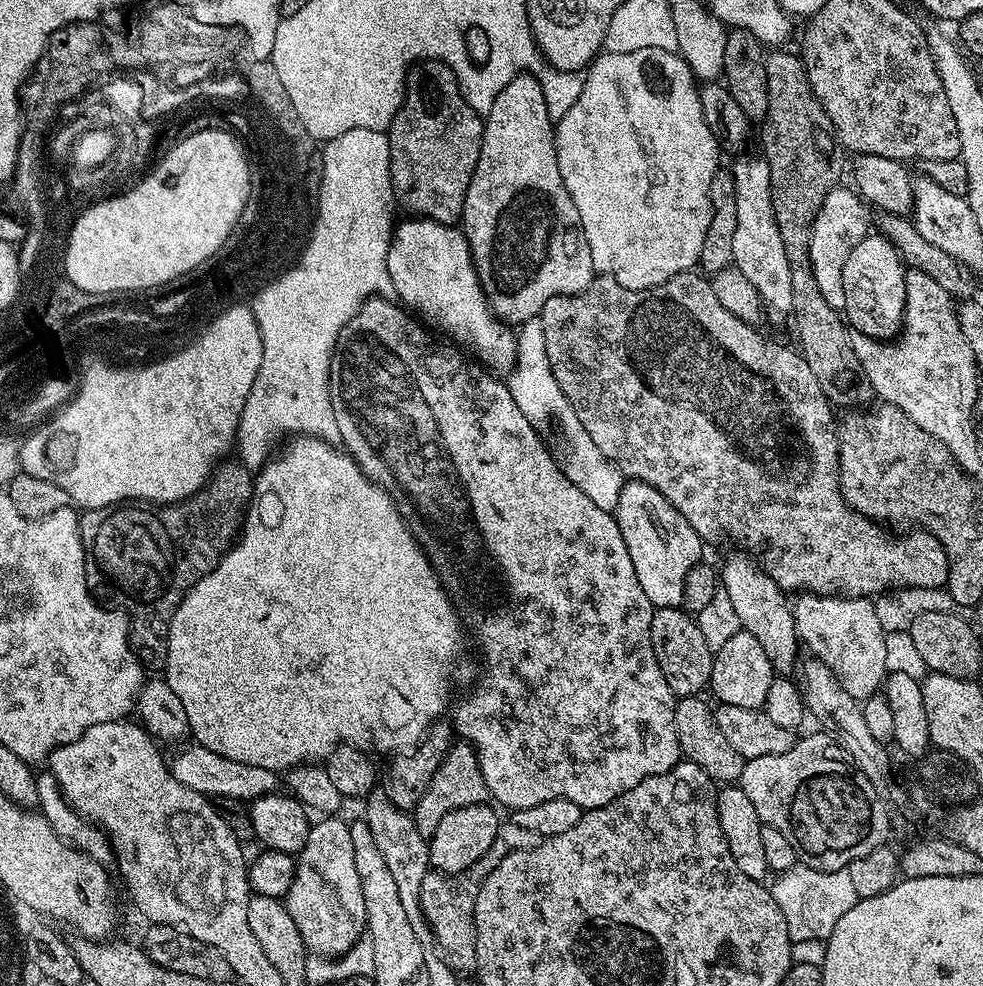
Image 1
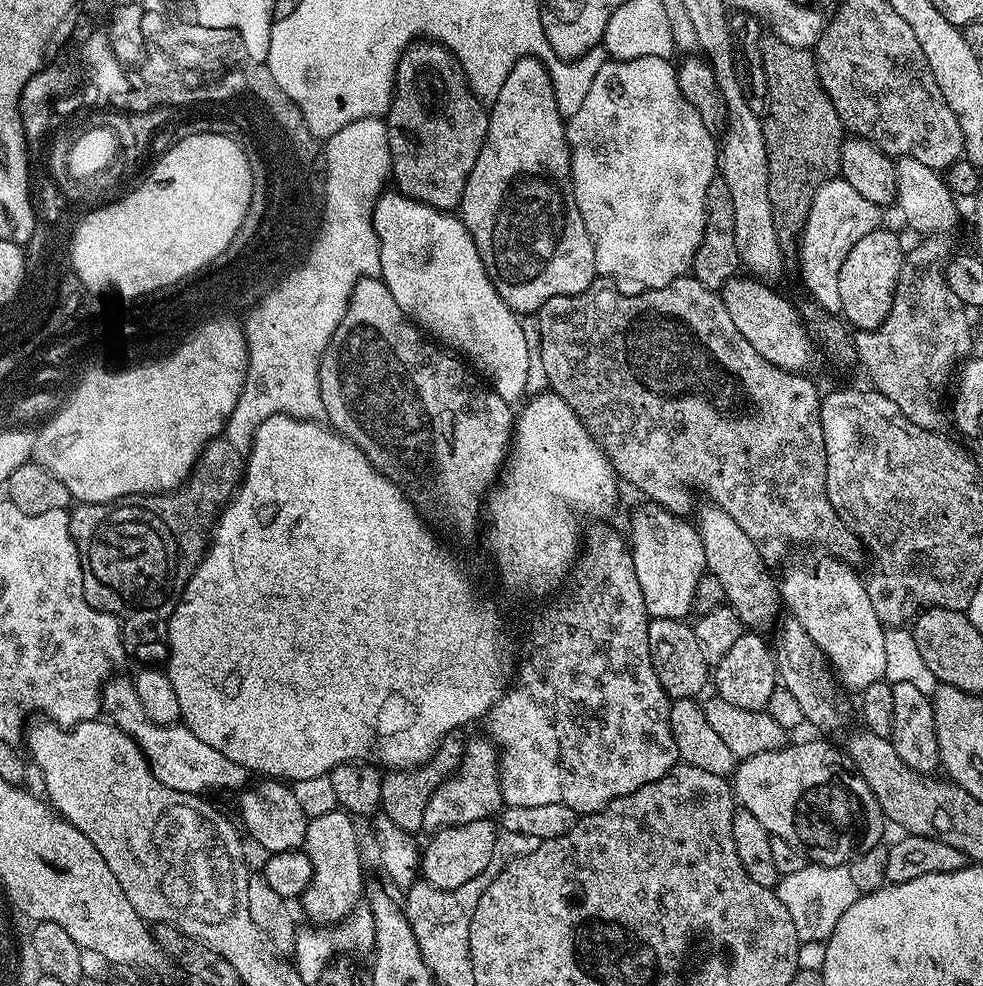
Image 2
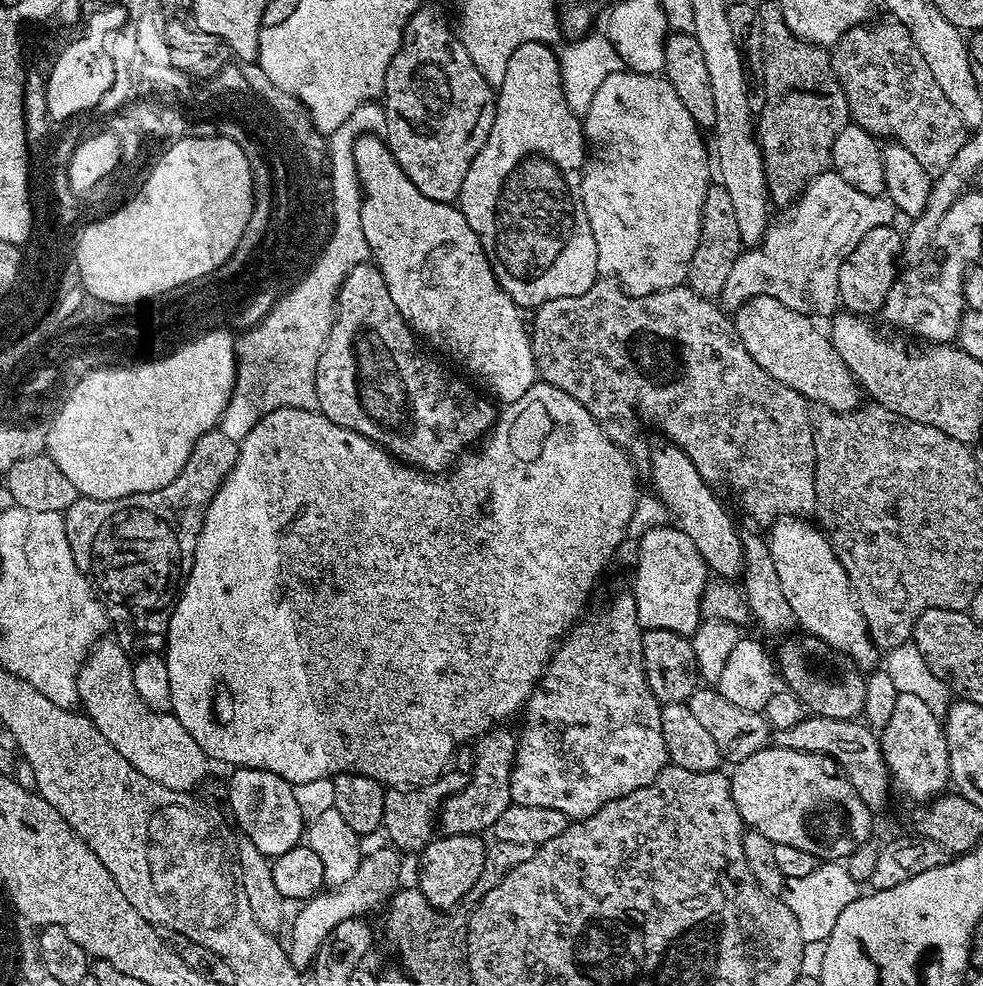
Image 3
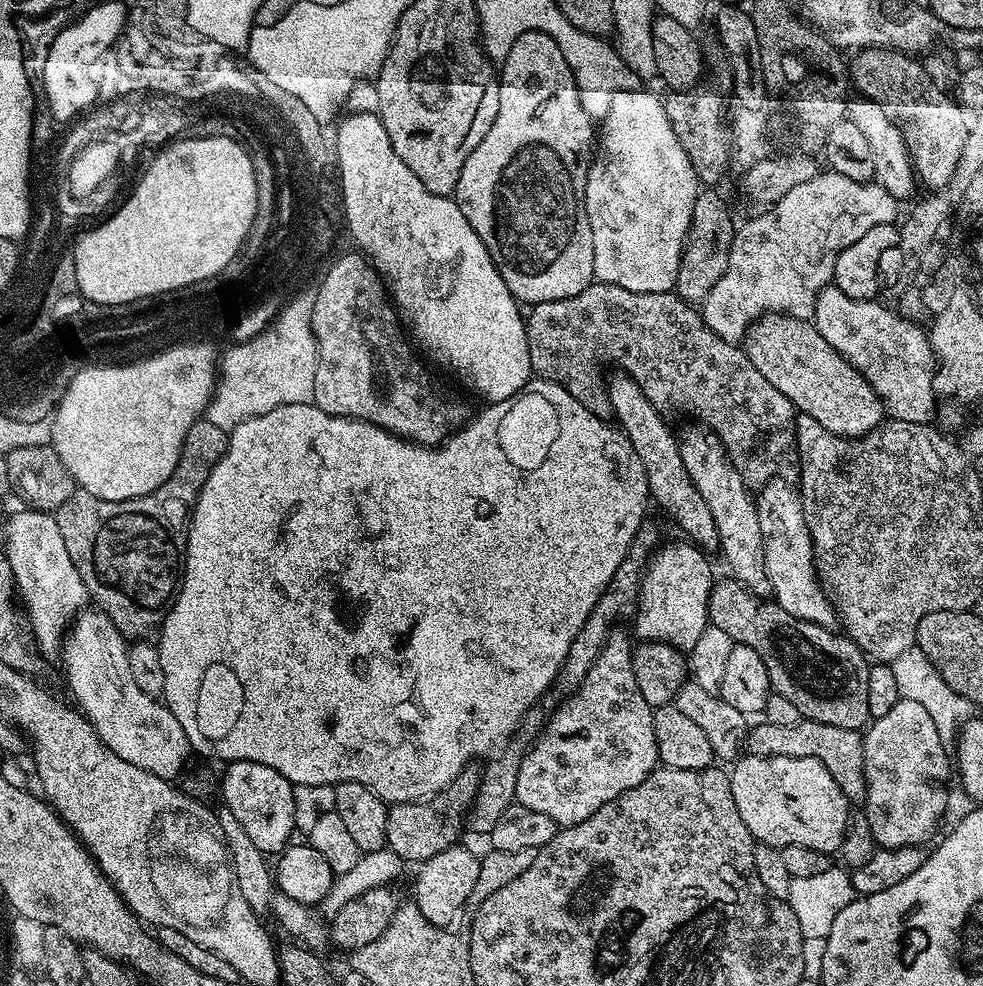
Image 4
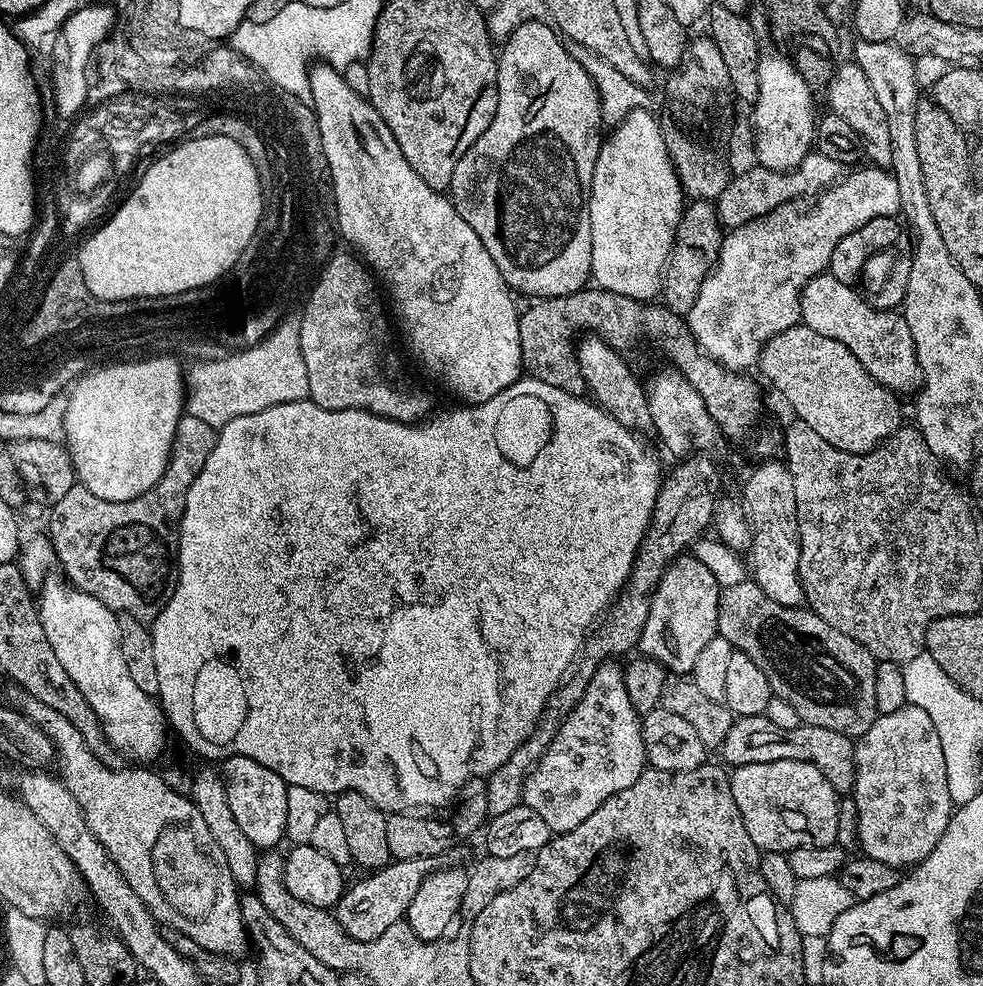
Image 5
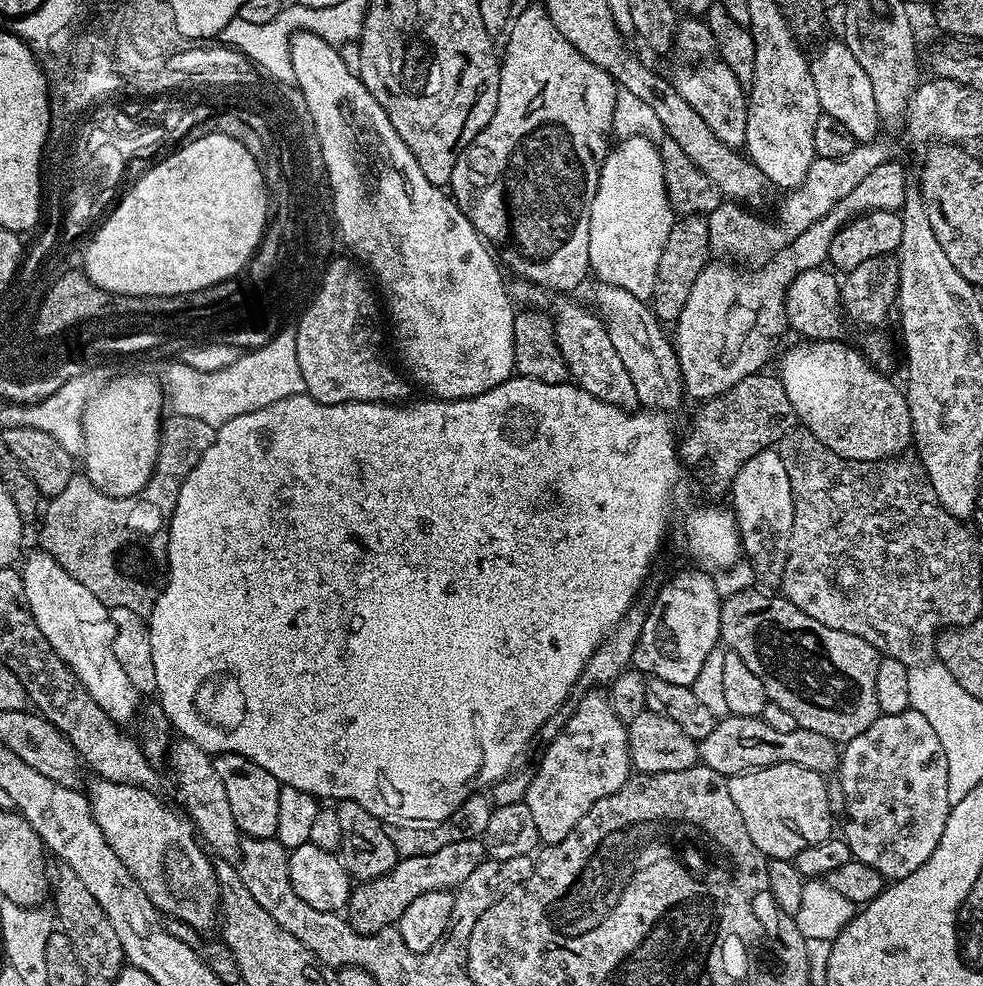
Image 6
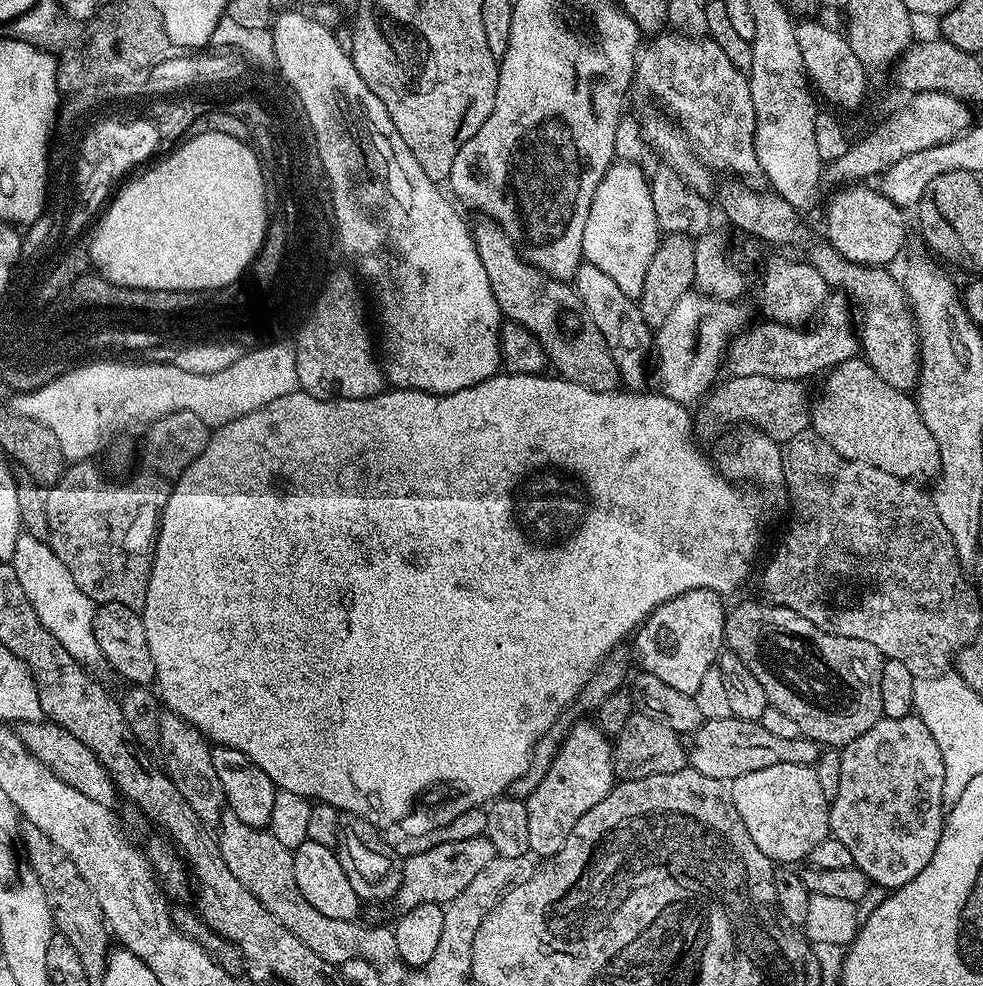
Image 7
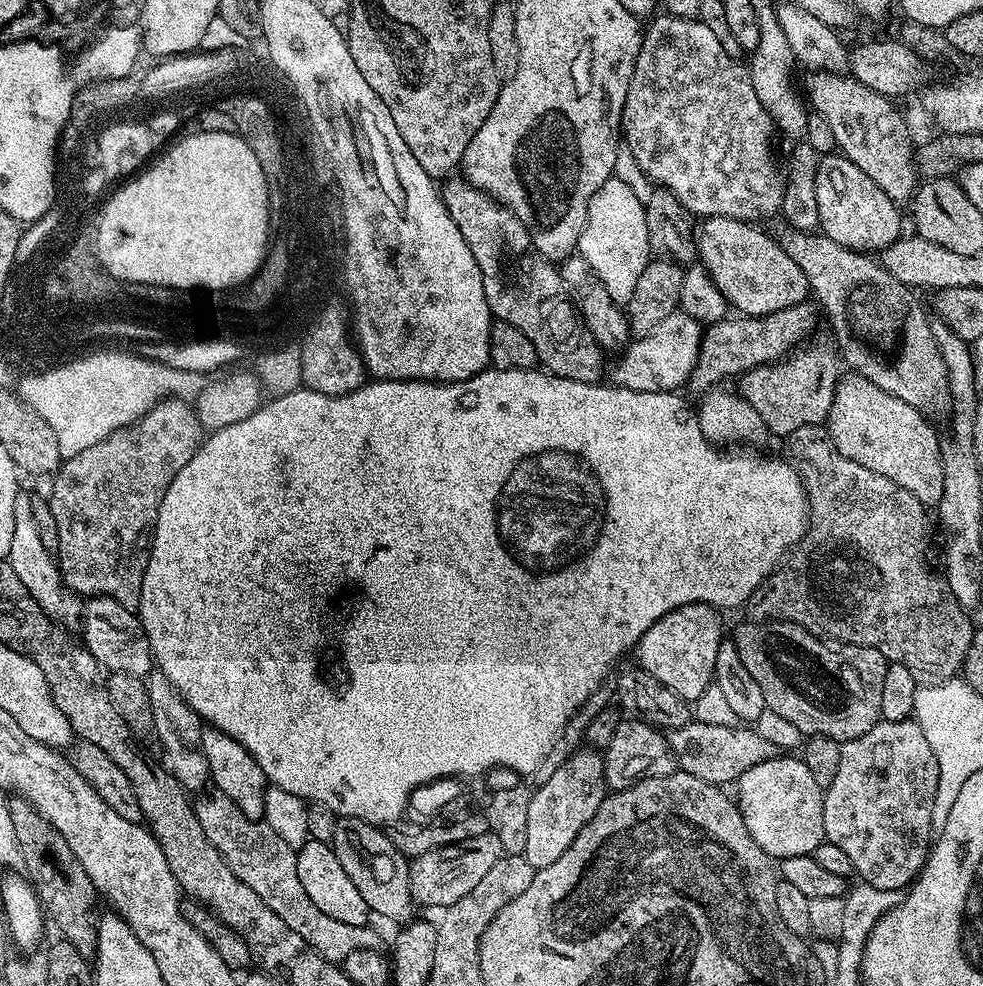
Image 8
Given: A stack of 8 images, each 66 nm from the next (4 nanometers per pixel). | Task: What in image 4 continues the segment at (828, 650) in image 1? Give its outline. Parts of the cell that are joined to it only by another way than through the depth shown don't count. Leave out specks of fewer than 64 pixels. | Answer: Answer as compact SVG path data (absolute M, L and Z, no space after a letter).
M777 478L761 492L764 493L757 495L755 501L758 522L762 526L762 546L766 550L766 570L772 583L775 604L794 618L821 624L823 628L832 628L837 623L838 612L818 579L812 539L806 526L799 491L793 485L791 488L784 478Z

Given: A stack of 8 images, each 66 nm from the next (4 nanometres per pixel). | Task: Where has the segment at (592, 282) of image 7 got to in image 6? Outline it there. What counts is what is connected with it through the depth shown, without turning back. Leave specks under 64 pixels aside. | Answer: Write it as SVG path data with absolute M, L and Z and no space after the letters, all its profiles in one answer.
M603 282L595 286L595 311L602 317L610 334L610 342L614 350L618 350L618 358L622 358L626 371L630 373L640 404L648 410L671 413L671 408L678 407L680 399L685 399L686 393L684 380L680 376L680 360L676 357L669 333L668 336L664 333L665 325L657 320L651 307L634 294L630 294L630 290L622 290L622 286Z

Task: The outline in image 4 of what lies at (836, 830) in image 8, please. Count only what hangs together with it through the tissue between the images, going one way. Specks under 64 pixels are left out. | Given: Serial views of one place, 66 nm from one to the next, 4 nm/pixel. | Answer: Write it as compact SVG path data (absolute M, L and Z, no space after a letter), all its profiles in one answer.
M902 698L882 718L867 725L862 739L866 789L862 809L869 818L875 843L882 848L927 845L948 808L948 768L950 772L950 752L938 734L938 726L934 726L934 718L918 702Z

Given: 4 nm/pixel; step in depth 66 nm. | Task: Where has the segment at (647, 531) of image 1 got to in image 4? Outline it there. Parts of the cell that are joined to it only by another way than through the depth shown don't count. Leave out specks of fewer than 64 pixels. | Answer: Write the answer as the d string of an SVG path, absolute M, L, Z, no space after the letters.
M679 539L673 544L661 543L652 553L644 581L640 584L640 598L634 621L641 641L667 644L669 648L687 654L692 651L694 642L698 642L702 630L708 628L708 603L714 575L704 557L707 555L687 539Z

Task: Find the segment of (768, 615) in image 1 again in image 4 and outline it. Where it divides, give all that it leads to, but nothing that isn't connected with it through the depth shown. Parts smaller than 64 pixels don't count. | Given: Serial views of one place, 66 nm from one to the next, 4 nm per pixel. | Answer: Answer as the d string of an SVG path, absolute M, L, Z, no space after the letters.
M619 370L613 371L613 373L614 373L613 376L611 377L609 375L606 380L606 387L608 390L608 401L610 402L610 406L612 407L612 411L614 413L615 423L619 425L624 435L628 437L628 441L631 442L632 445L634 446L634 450L638 454L638 458L640 459L640 461L642 462L642 466L646 470L646 478L648 479L648 491L650 493L651 499L655 501L655 503L657 500L657 502L660 503L661 506L664 507L665 510L668 511L670 515L672 515L673 522L676 523L677 526L680 527L681 530L685 532L685 533L684 532L681 533L683 533L683 535L687 537L687 539L691 541L691 543L699 546L701 549L704 550L709 550L708 548L713 548L713 550L719 549L720 538L718 536L718 526L714 524L714 514L710 514L710 506L706 506L706 502L702 498L702 494L698 494L698 490L694 486L694 482L690 478L690 474L688 473L688 471L686 470L686 466L682 462L682 454L680 453L680 442L677 433L675 431L671 432L671 430L668 429L667 422L664 421L662 417L660 417L661 409L657 407L657 405L652 404L650 402L650 398L646 398L646 394L642 394L642 390L640 389L638 384L634 382L632 378L624 375L624 373Z

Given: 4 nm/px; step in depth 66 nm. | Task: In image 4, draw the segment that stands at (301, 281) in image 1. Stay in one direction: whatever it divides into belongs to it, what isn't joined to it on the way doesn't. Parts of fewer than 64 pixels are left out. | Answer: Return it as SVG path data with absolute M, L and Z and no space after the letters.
M293 302L293 303L294 304L290 305L289 308L286 309L285 312L282 313L281 316L278 317L277 320L274 321L273 324L269 326L269 328L262 329L261 332L257 334L257 336L252 336L249 338L249 340L241 339L239 342L236 342L236 343L241 342L241 344L236 344L233 346L233 348L226 349L225 352L222 352L222 355L219 357L218 379L216 382L216 387L212 394L212 399L209 400L208 402L208 407L206 409L206 419L209 420L210 422L214 422L214 426L218 426L219 428L221 428L222 431L231 433L232 429L237 428L237 426L239 426L239 424L241 424L242 422L246 422L247 420L249 420L250 418L254 418L258 414L266 414L267 412L269 412L270 410L274 410L278 406L286 406L287 404L310 404L312 403L312 399L314 398L314 370L316 369L316 335L312 333L312 313L307 303L304 303L304 302Z

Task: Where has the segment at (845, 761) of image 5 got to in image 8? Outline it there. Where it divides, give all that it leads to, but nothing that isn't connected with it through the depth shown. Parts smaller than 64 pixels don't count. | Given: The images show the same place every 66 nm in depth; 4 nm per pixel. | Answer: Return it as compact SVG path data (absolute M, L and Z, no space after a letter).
M693 722L681 728L671 729L667 733L668 745L672 747L672 755L678 758L679 767L686 774L694 774L694 778L702 778L711 784L731 785L739 780L750 766L758 766L758 762L773 760L778 749L752 726L706 726Z

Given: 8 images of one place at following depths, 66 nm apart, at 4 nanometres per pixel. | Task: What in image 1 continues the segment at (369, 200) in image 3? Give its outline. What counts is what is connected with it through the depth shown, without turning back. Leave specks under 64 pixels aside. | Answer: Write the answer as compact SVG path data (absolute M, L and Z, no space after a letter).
M404 219L408 220L402 221L401 224L399 221L395 225L392 240L388 243L388 269L395 299L409 313L415 314L437 333L445 332L445 334L440 334L447 337L449 341L455 342L461 349L471 353L483 367L496 374L511 373L512 368L516 365L516 332L504 321L496 319L489 306L472 261L468 239L464 237L463 231L451 224L439 224L433 220Z

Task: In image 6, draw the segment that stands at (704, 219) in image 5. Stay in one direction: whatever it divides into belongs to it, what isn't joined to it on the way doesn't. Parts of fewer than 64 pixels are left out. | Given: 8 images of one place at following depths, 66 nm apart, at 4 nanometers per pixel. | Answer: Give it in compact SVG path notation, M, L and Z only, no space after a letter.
M681 215L672 225L670 238L666 238L666 247L662 249L662 258L658 258L658 274L650 297L651 310L661 322L674 322L679 318L682 306L686 306L686 298L690 298L694 278L698 278L710 263L707 224L703 215Z

